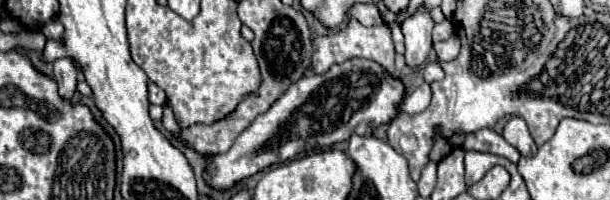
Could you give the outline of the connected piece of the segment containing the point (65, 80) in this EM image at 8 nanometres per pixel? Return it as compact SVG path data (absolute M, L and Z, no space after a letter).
M61 57L53 63L55 67L55 81L59 85L59 95L63 99L71 99L75 93L75 83L77 83L77 69L73 67L69 57Z

